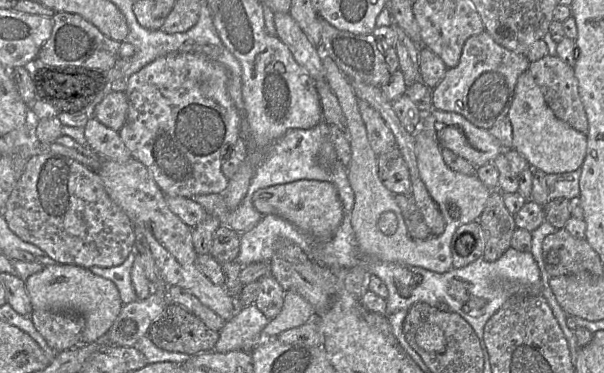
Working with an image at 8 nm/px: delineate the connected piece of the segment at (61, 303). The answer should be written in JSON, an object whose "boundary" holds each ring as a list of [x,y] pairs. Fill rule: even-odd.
{"boundary":[[[47,265],[25,282],[33,310],[54,313],[73,313],[85,320],[81,343],[89,344],[104,335],[113,325],[123,306],[116,285],[76,265]]]}

